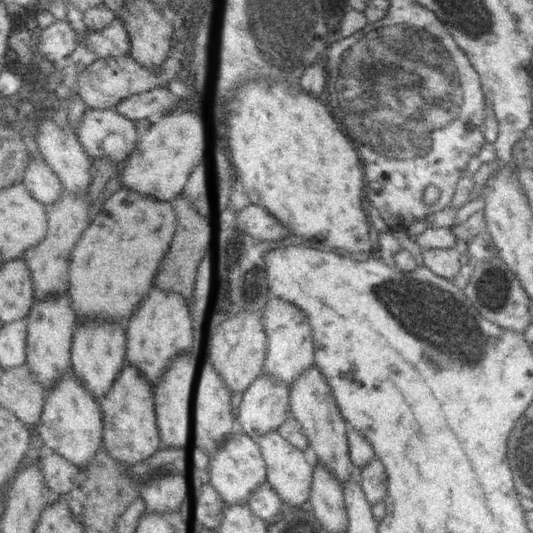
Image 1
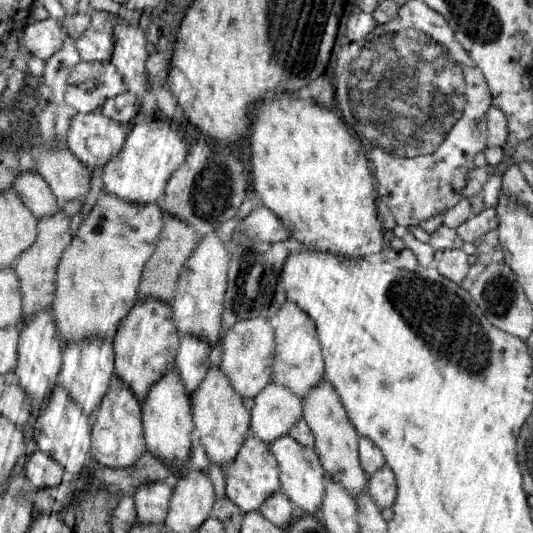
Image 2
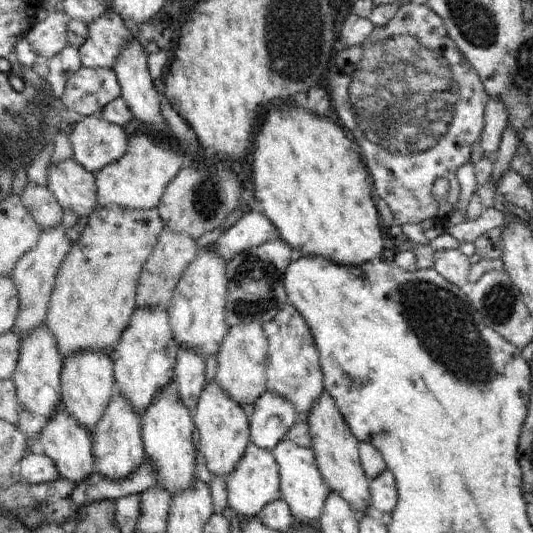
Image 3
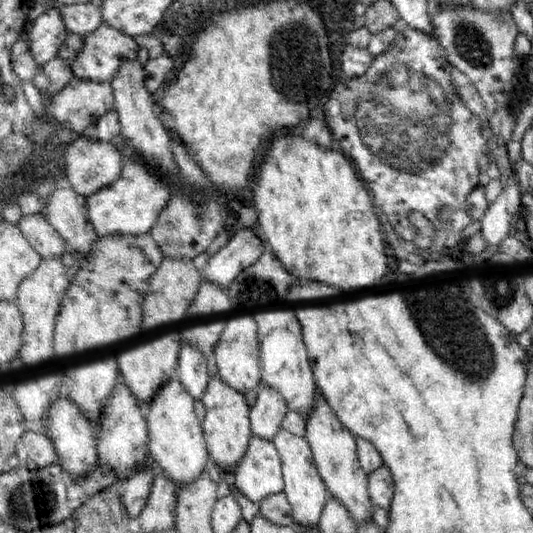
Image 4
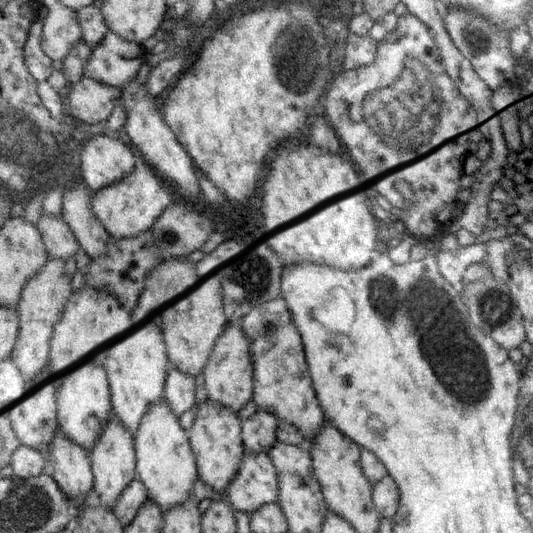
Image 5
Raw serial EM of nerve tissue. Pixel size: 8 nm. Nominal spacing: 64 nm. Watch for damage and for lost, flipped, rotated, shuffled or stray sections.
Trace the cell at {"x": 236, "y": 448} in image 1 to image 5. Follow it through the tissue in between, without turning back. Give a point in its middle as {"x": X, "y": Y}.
{"x": 258, "y": 486}

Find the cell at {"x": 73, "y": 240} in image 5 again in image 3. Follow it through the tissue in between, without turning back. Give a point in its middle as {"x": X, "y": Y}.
{"x": 44, "y": 207}

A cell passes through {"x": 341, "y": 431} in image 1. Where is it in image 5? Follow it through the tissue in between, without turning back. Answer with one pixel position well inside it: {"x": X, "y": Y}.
{"x": 337, "y": 461}

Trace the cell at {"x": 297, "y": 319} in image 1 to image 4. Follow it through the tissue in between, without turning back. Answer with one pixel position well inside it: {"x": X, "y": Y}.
{"x": 286, "y": 364}

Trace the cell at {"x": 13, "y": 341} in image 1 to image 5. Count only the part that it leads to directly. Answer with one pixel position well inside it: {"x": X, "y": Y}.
{"x": 5, "y": 384}

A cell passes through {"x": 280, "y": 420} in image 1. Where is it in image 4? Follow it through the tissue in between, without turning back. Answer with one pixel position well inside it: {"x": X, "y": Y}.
{"x": 267, "y": 419}

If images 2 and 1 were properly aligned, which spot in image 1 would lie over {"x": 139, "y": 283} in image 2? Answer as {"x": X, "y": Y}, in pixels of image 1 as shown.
{"x": 152, "y": 284}

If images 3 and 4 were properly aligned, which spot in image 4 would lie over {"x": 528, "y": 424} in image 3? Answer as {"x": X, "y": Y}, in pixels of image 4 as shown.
{"x": 526, "y": 407}

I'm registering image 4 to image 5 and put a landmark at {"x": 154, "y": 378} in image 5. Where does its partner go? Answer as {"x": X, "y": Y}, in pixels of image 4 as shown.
{"x": 166, "y": 366}

